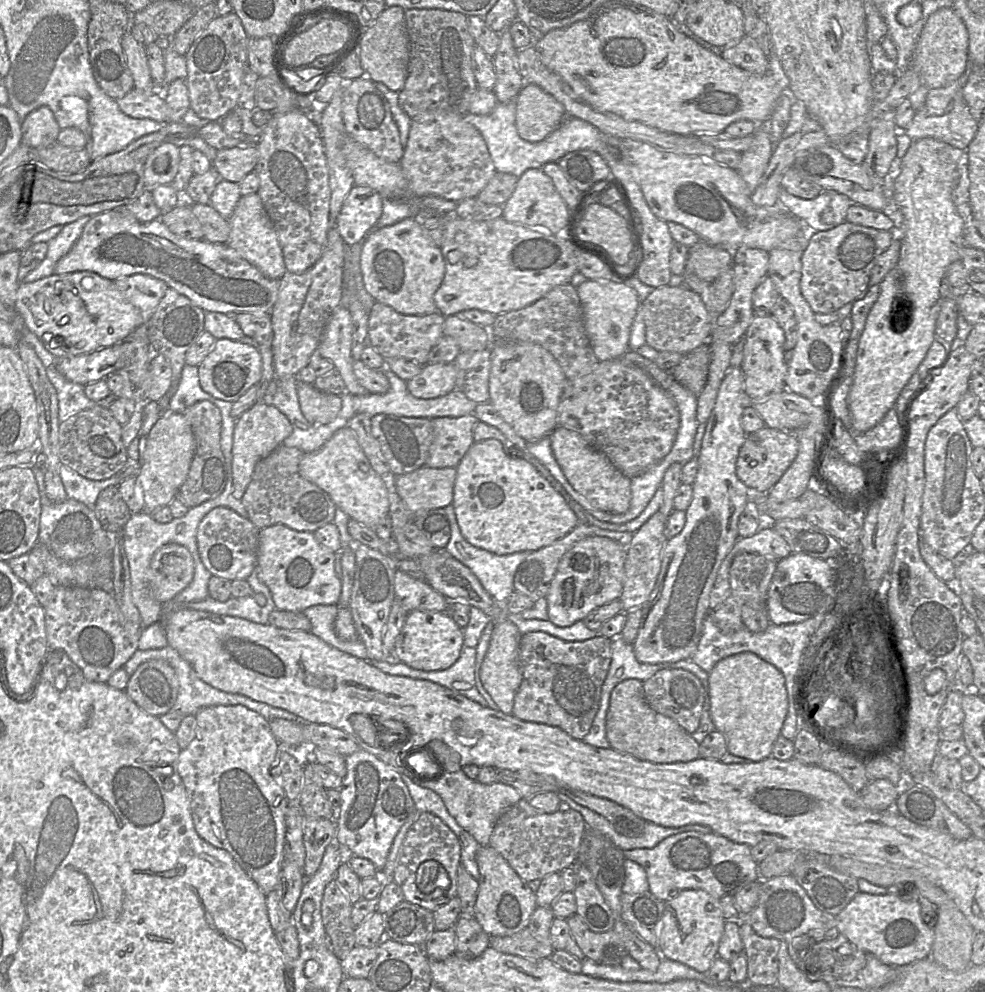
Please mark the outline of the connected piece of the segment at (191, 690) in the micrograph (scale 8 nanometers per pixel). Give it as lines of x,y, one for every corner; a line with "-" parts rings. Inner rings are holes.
169,645
163,648
159,648
159,649
148,649
148,650
137,649
134,652
134,654
131,656
131,658
124,664
123,668
131,676
140,664
147,662
149,660
153,660
153,659
163,659
167,661
170,664
170,666
174,669
176,676
178,678
178,682
179,682
179,690
178,690
178,695
177,695
175,704
167,713
159,716
161,722
171,732
176,732
176,730
178,729
184,717
188,715
195,716
195,714
201,708
209,707
209,706
216,706
216,705
240,704
240,705
243,705
259,713
264,718
266,718
268,721
275,719
275,718
282,718
282,719
287,719
287,720
292,720
292,721
299,720
295,714
288,712
285,709
273,707
264,702
253,700
250,697
247,697
242,694
228,693
228,692
212,687
211,685
201,680
196,674
192,665
187,660
182,658
181,655
177,652
177,650
175,650

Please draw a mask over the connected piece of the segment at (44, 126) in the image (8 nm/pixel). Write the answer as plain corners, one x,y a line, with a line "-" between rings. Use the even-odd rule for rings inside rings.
41,106
21,121
21,143
33,148
47,147
57,142
60,131
52,110

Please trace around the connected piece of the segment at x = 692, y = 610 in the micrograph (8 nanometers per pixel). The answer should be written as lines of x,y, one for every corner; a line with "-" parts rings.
730,367
719,387
715,405
706,423
698,454
698,472
693,482
693,496
686,510
682,531
668,538
662,553
661,571
638,635
633,643
640,663
659,664
691,659
697,649
703,621
710,612
710,593
718,570
739,538
738,522
753,493
738,478
736,460
745,441
741,424
743,410
752,404
745,392
741,367

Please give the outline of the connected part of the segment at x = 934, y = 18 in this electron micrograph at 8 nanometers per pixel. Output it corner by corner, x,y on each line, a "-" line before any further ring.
941,8
932,13
924,24
909,68
897,79
884,100
884,106
894,110
902,100
919,87
928,90
942,88
957,80
966,70
968,63
968,32
963,21
952,8

